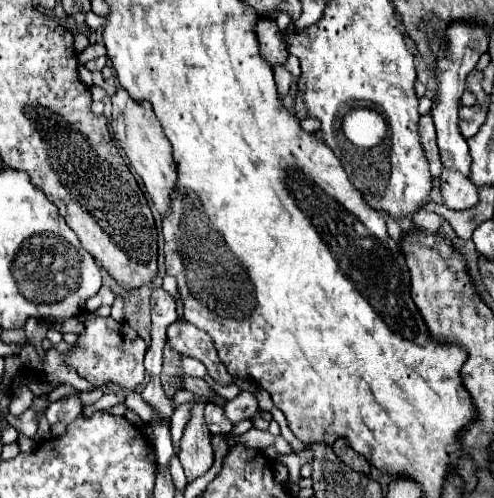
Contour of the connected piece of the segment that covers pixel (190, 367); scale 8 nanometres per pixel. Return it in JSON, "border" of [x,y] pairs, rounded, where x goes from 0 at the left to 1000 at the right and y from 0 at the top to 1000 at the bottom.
{"border":[[[368,717],[368,741],[372,741],[372,753],[389,753],[389,757],[417,757],[421,753],[417,737],[401,721],[385,721],[385,717]]]}

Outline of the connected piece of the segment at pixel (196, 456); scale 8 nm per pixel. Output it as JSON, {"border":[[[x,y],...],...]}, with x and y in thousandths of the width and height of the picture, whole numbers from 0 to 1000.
{"border":[[[385,805],[385,813],[389,813],[389,833],[385,845],[377,849],[372,878],[364,890],[364,910],[360,910],[381,966],[417,950],[433,930],[425,865],[413,845],[413,809]]]}

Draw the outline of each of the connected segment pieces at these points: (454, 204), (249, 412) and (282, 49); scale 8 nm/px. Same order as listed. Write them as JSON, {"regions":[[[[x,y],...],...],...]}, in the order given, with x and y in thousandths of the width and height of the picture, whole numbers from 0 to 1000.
{"regions":[[[[899,335],[891,363],[895,363],[891,371],[895,392],[911,420],[951,420],[955,412],[968,408],[968,384],[939,347]]],[[[490,785],[482,797],[474,797],[470,805],[457,805],[453,813],[453,829],[470,849],[482,849],[490,841],[506,841],[522,829],[522,805],[514,789],[498,789]]],[[[526,38],[522,50],[518,50],[518,66],[522,66],[530,114],[551,135],[575,131],[579,127],[579,114],[583,114],[583,98],[579,98],[575,70],[559,54],[559,42],[530,42]]]]}

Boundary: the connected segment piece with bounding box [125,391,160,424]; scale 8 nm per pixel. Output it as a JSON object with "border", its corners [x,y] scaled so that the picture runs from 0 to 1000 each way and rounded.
{"border":[[[259,787],[255,791],[253,813],[271,825],[296,851],[308,845],[324,845],[324,833],[287,801],[281,789]]]}

